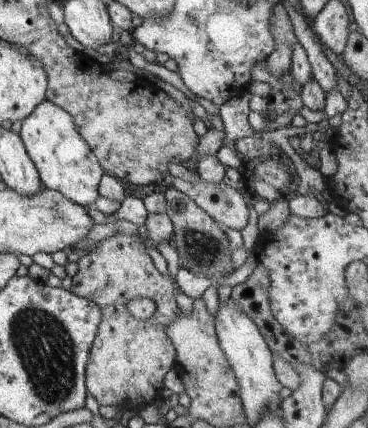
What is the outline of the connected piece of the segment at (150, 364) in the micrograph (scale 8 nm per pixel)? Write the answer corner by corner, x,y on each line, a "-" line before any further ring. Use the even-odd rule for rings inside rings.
117,233
106,237
87,255
83,255
78,260
79,271
72,276
72,286
70,289
79,297
94,301
101,311
101,321
97,327
95,341
91,345
89,357
86,365
86,388
89,395
95,397
99,405
114,404
119,408
139,410
149,404
153,404
158,399
159,392
164,388
163,379
167,372
176,367
175,347
171,339
167,337
165,329
175,321
180,309
175,299
177,293
176,281
171,275
163,275
153,264
153,260
147,251
139,246
144,245
139,242
134,235
123,235
-
135,298
151,299
156,305
153,317
149,319
137,319
127,311
127,303

